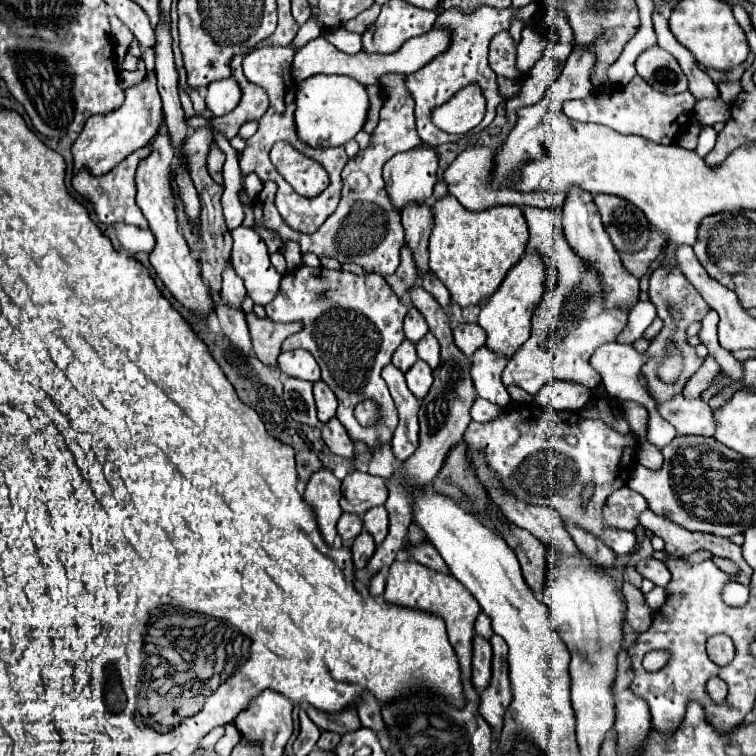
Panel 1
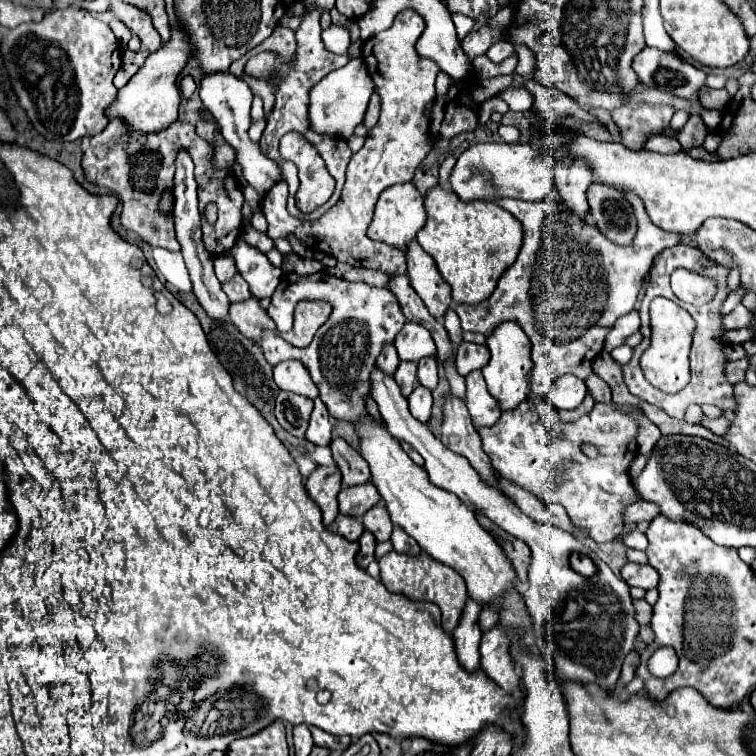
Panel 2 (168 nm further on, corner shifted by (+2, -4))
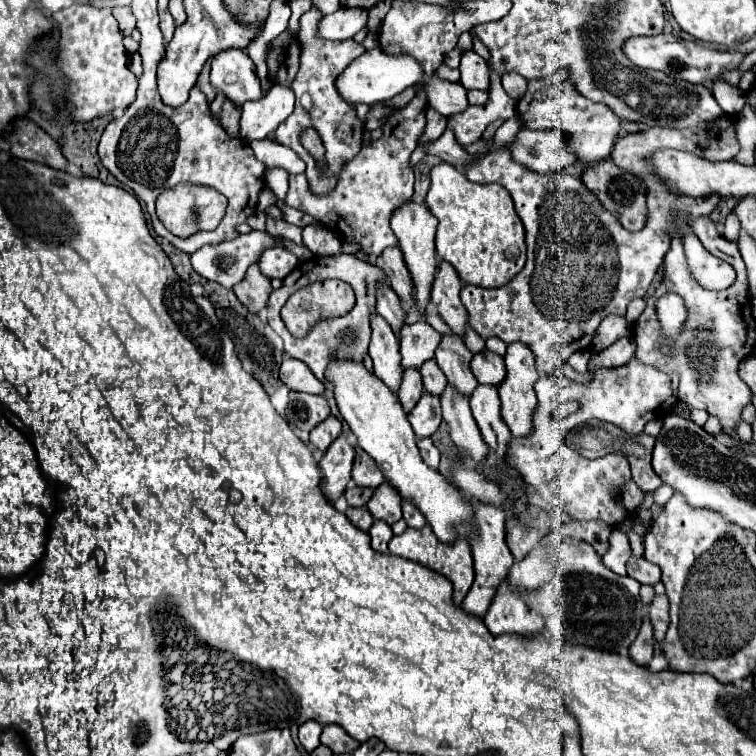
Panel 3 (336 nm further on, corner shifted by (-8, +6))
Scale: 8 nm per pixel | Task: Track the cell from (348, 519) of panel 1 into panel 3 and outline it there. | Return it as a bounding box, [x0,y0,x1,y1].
[346,506,374,532]

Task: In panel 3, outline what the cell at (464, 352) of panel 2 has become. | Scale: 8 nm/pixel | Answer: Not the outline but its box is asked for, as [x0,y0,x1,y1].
[470,348,506,386]

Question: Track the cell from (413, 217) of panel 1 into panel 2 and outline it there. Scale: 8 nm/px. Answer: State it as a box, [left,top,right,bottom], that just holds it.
[406,242,452,318]

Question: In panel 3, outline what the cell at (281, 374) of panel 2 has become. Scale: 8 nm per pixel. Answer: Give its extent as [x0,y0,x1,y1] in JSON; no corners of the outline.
[280,358,324,394]

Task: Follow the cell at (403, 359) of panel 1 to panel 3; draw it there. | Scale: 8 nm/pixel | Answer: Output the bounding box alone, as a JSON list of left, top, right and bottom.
[398,368,424,412]

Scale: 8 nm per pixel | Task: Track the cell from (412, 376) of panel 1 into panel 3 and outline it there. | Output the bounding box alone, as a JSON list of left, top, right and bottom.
[408,392,442,438]

